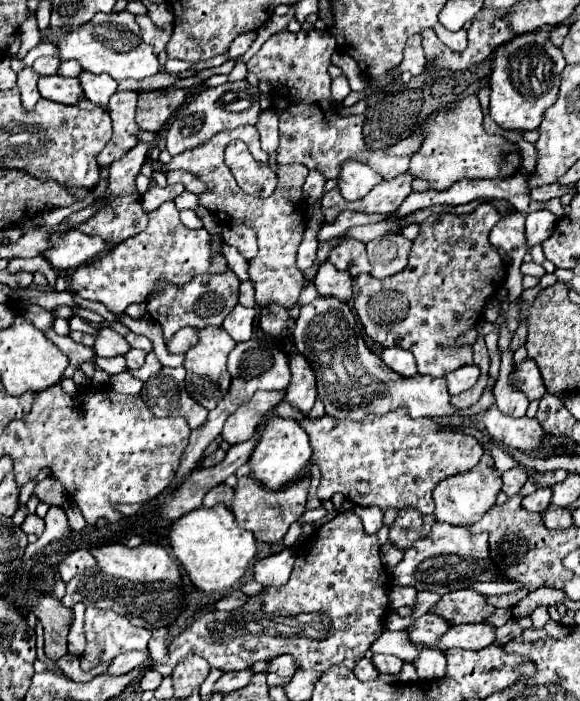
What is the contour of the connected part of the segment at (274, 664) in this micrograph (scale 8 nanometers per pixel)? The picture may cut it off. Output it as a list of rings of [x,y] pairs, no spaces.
[[[278,656],[274,660],[270,660],[270,666],[268,666],[268,672],[274,672],[278,676],[292,676],[296,672],[294,664],[292,664],[292,656]]]

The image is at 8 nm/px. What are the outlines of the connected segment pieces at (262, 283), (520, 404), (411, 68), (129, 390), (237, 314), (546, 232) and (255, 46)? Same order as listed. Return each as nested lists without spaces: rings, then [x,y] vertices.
[[[242,126],[236,130],[218,132],[212,140],[174,156],[166,164],[166,170],[180,168],[180,170],[188,170],[194,176],[198,176],[206,186],[206,192],[200,194],[198,200],[220,222],[224,222],[224,224],[248,224],[250,228],[256,230],[256,234],[258,234],[258,256],[254,260],[250,260],[250,280],[252,280],[254,290],[256,290],[256,304],[264,306],[264,304],[274,302],[274,304],[280,304],[284,308],[292,308],[298,302],[298,296],[300,296],[300,290],[304,284],[304,276],[296,266],[296,252],[298,252],[298,244],[302,242],[304,230],[306,230],[306,200],[304,200],[302,184],[308,176],[308,168],[304,164],[278,166],[276,168],[278,183],[274,194],[270,198],[264,198],[264,200],[256,198],[256,196],[248,196],[240,190],[230,168],[224,164],[224,148],[232,140],[242,140],[250,148],[252,156],[258,158],[258,162],[270,160],[270,156],[264,154],[260,148],[260,138],[258,138],[256,126]]]
[[[506,350],[502,354],[502,364],[500,364],[500,376],[498,382],[494,386],[494,396],[496,396],[496,406],[502,414],[506,416],[524,416],[526,408],[530,404],[528,396],[524,396],[524,392],[516,392],[510,384],[508,384],[508,374],[512,370],[512,352]]]
[[[415,34],[407,40],[404,48],[404,57],[400,66],[392,70],[396,77],[400,76],[405,71],[409,71],[413,76],[419,75],[425,71],[426,58],[421,42],[421,34]]]
[[[128,370],[110,376],[110,386],[118,394],[140,394],[142,390],[142,382],[136,380]]]
[[[236,304],[236,308],[226,316],[226,320],[222,324],[222,328],[226,332],[230,332],[230,336],[236,342],[250,340],[252,326],[254,326],[254,308],[244,308],[240,304]]]
[[[538,210],[526,216],[526,238],[528,238],[528,248],[534,244],[546,240],[556,226],[556,216],[550,210]]]
[[[295,4],[291,5],[289,11],[284,16],[277,16],[273,14],[271,19],[269,18],[264,25],[258,30],[258,36],[252,43],[250,48],[240,56],[243,61],[248,61],[258,50],[261,48],[262,44],[270,37],[270,35],[276,32],[286,30],[289,21],[294,18],[294,8]]]

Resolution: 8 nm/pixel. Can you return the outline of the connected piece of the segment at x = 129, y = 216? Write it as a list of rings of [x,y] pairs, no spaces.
[[[140,142],[138,146],[134,146],[128,154],[124,154],[118,164],[110,164],[108,168],[108,188],[104,190],[102,196],[98,196],[98,200],[104,200],[104,204],[100,204],[100,212],[96,212],[96,216],[88,218],[84,224],[76,224],[76,230],[88,234],[88,236],[100,236],[102,240],[106,240],[108,246],[116,246],[136,234],[140,234],[146,224],[148,224],[148,216],[140,206],[140,194],[136,190],[136,176],[140,172],[140,166],[146,160],[146,152],[148,152],[150,144]]]

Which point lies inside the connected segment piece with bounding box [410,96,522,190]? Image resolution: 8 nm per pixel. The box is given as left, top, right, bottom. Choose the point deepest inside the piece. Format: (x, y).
(456, 146)

